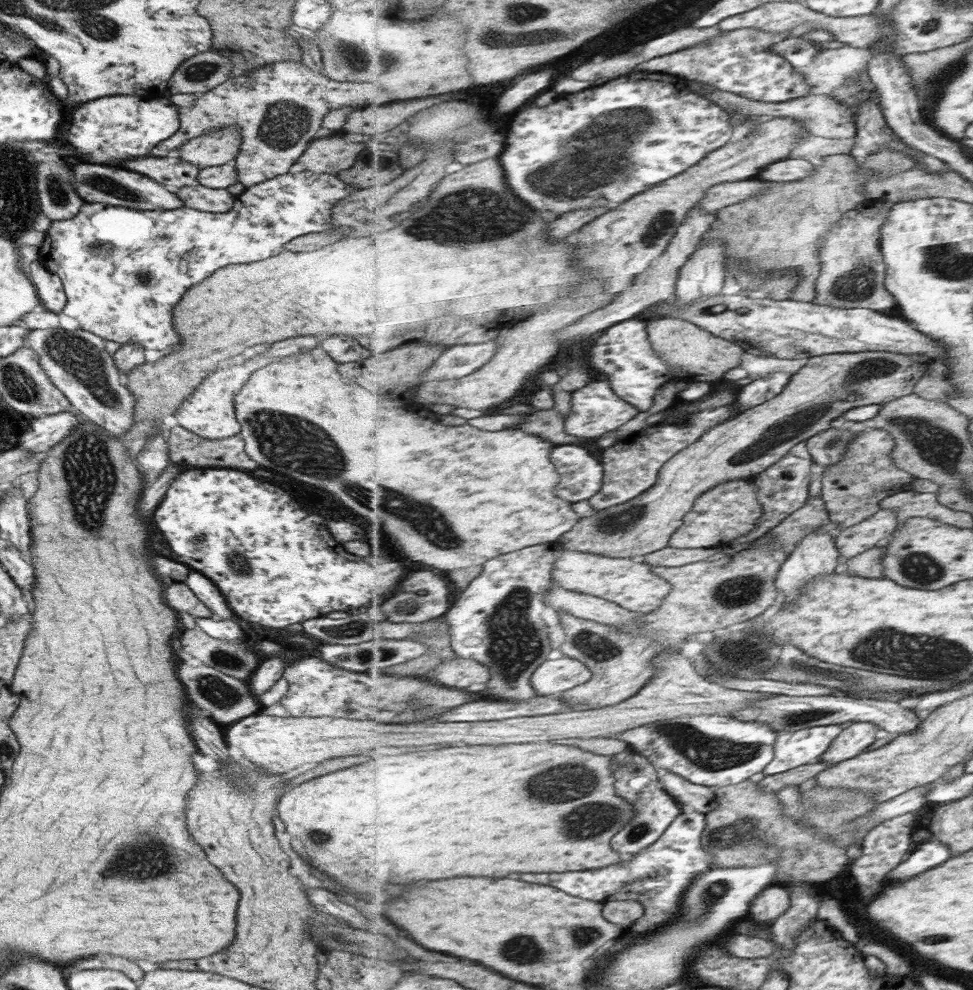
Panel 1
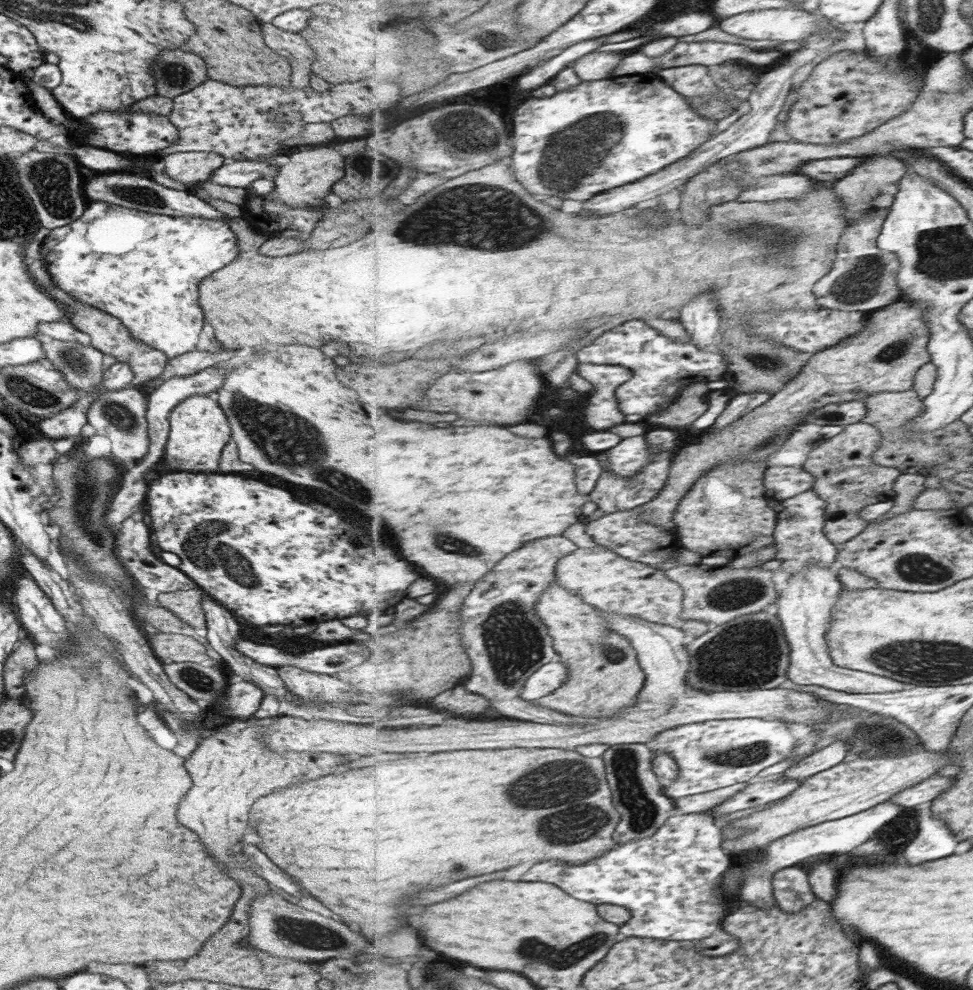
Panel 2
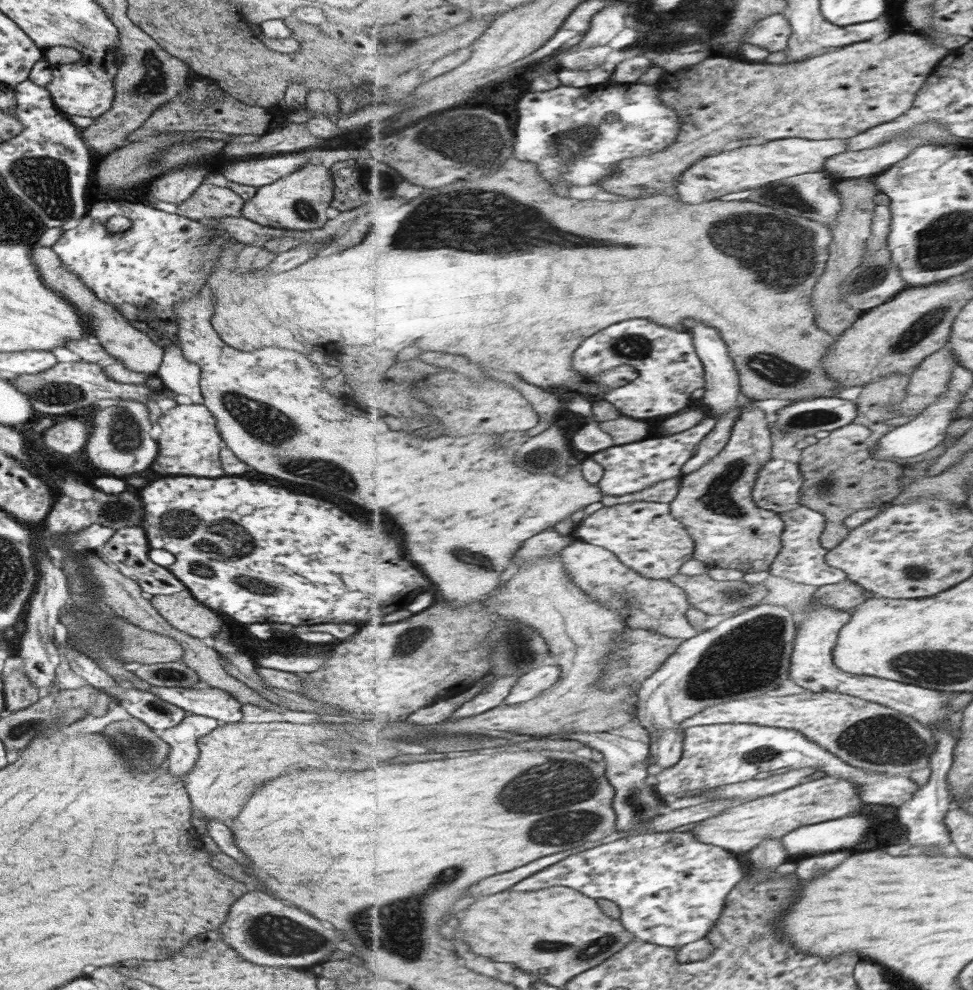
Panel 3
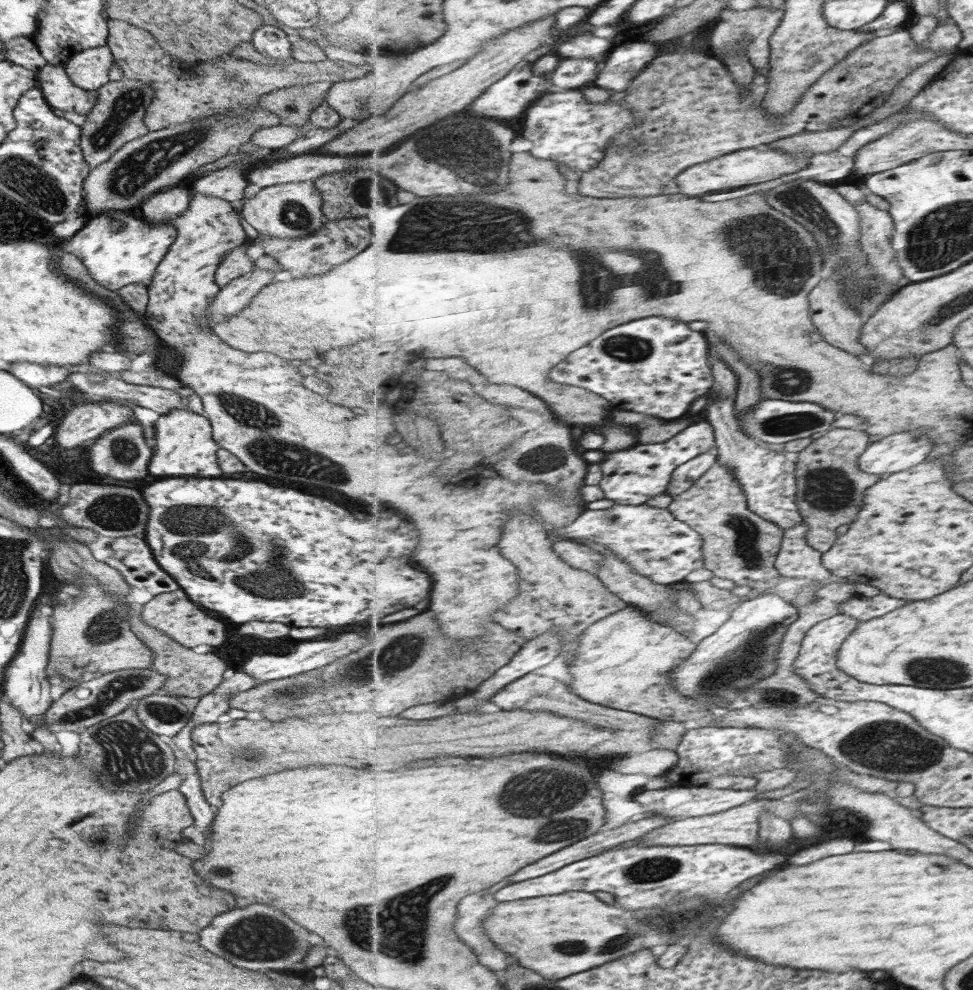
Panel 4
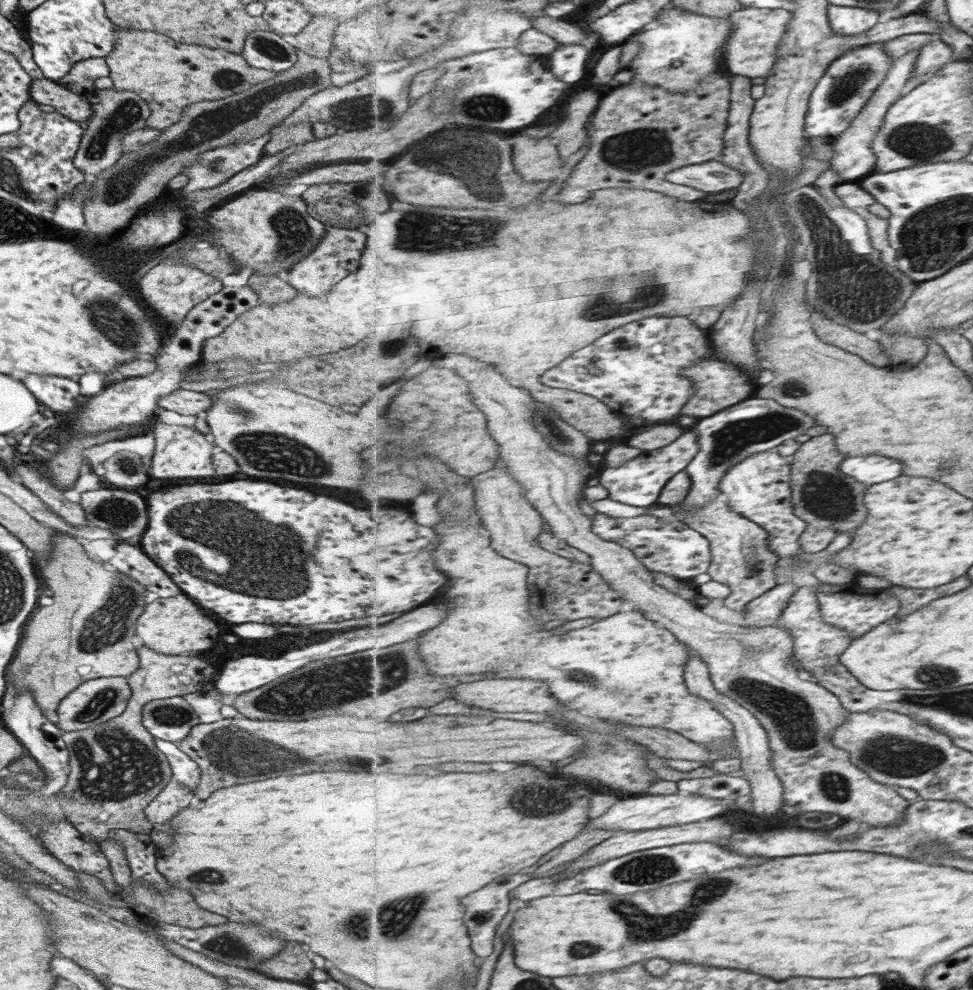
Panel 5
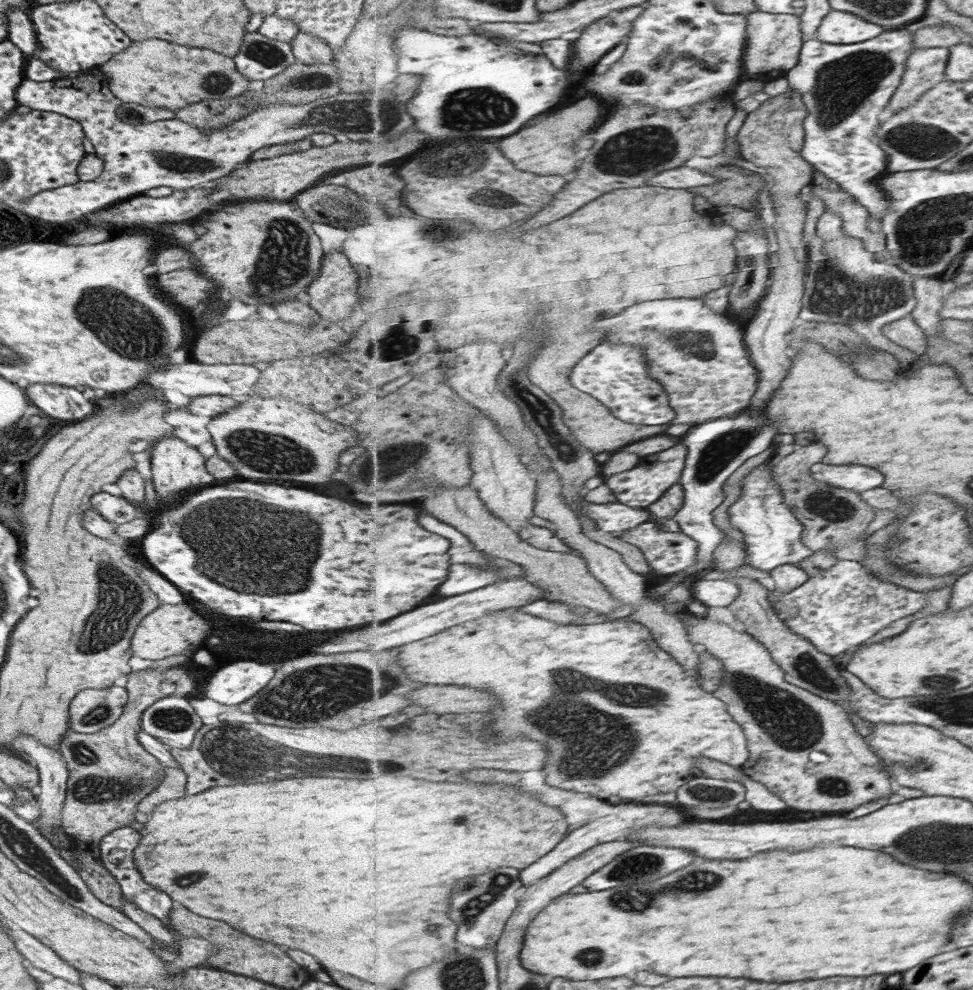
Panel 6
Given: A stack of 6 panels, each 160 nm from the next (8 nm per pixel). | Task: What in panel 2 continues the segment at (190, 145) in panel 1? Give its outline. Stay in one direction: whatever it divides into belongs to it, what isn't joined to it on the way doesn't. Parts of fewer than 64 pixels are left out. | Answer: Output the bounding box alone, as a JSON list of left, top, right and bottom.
[160,152,226,190]

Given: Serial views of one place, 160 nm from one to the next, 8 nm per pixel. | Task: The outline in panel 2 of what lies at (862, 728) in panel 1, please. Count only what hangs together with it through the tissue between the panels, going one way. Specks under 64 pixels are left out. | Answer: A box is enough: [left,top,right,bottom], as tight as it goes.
[772,741,850,781]

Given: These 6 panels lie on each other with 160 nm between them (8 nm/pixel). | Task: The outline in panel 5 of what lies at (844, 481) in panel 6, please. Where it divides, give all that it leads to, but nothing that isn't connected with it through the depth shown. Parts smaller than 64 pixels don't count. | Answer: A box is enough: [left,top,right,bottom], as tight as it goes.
[840,455,905,488]

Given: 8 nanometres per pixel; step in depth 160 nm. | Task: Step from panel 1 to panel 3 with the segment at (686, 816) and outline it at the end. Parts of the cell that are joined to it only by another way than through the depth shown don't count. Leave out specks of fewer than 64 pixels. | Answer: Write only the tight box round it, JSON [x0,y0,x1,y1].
[515,831,747,948]

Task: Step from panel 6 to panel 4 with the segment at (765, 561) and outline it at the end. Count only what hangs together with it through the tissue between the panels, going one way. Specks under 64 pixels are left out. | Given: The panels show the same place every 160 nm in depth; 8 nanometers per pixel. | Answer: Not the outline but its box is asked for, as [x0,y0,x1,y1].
[706,351,804,531]

